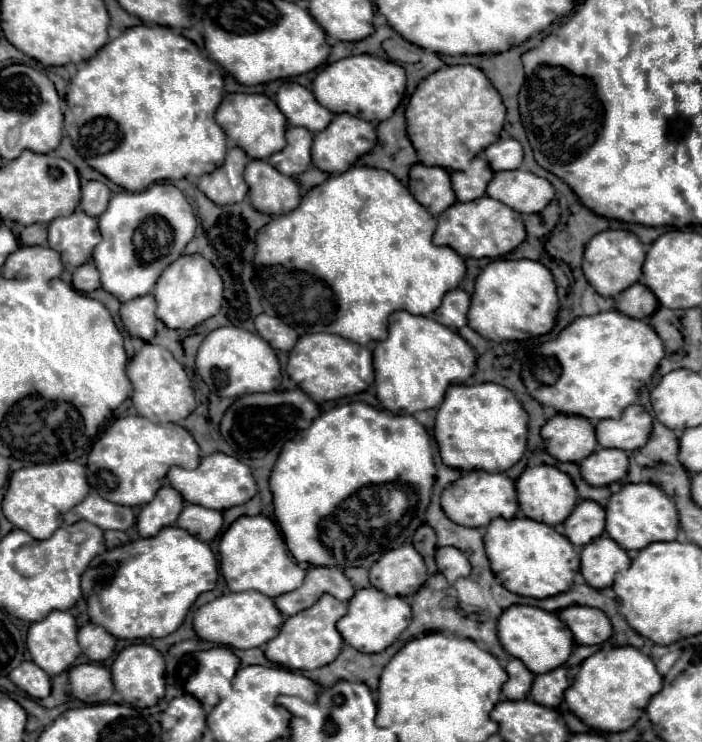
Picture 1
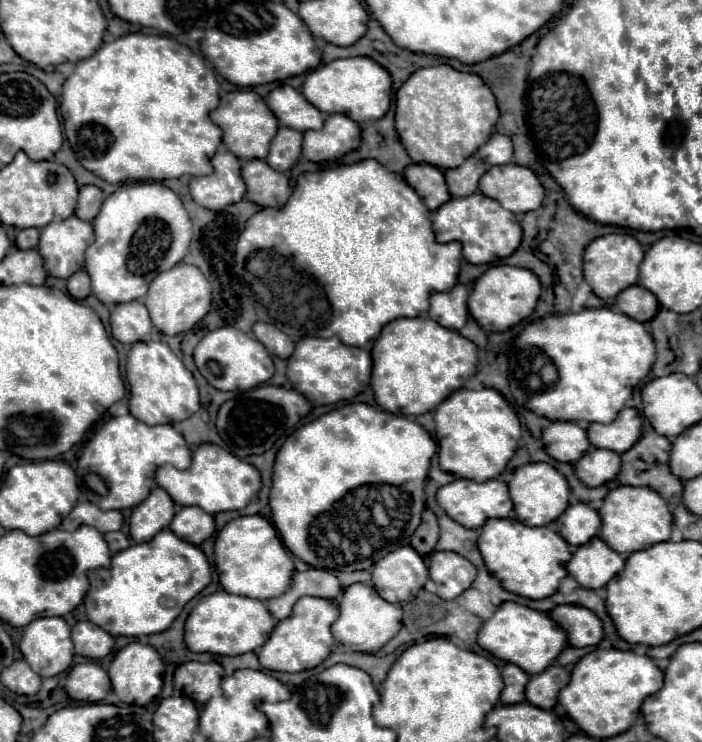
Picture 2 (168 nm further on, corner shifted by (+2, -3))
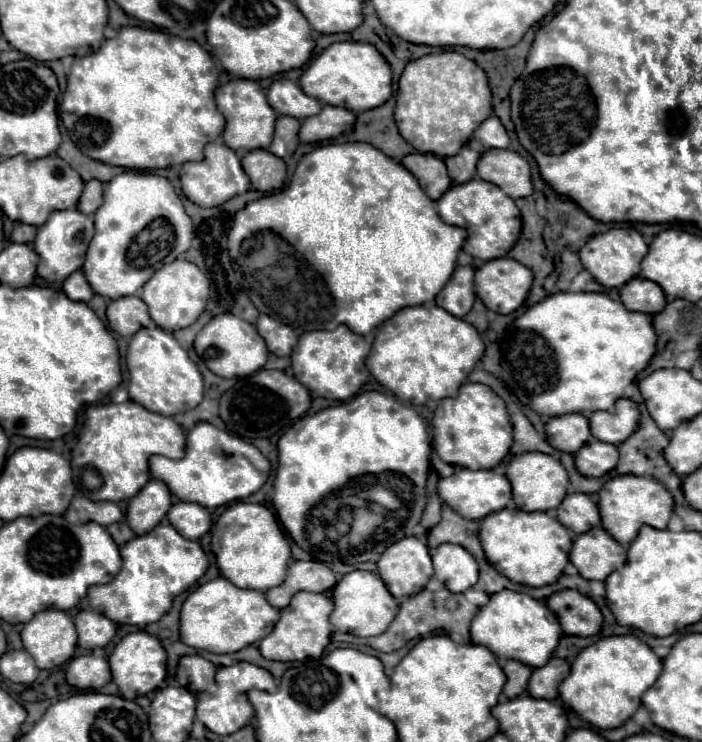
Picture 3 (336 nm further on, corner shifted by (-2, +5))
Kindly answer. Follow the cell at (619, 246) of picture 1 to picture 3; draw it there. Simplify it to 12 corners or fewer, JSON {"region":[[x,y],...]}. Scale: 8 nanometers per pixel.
{"region":[[635,228],[595,234],[579,252],[605,288],[639,274],[647,244]]}

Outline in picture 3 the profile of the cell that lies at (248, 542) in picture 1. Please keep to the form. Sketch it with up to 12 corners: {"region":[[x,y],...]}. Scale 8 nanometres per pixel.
{"region":[[233,504],[211,548],[229,582],[271,590],[291,546],[263,504]]}

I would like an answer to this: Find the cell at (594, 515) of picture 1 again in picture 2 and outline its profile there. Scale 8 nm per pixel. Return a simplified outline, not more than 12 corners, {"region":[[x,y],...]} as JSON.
{"region":[[583,502],[555,520],[559,534],[581,546],[597,536],[601,518]]}

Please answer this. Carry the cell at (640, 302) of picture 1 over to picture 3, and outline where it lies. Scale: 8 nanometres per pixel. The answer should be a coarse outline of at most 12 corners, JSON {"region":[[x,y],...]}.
{"region":[[629,280],[621,290],[627,310],[657,314],[667,300],[655,282]]}

